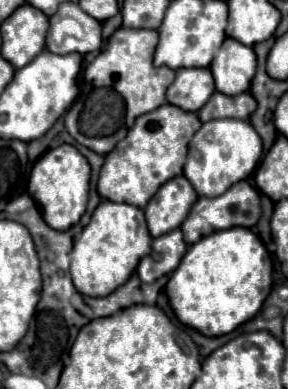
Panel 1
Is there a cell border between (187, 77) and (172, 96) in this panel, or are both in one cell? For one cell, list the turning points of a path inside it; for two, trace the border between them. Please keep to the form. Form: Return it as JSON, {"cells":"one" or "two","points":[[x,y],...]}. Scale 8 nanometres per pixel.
{"cells":"one","points":[[179,84]]}

